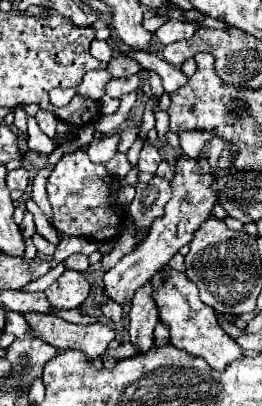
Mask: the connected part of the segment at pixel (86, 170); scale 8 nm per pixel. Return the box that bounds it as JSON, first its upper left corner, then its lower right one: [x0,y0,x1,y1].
[47,151,139,241]

